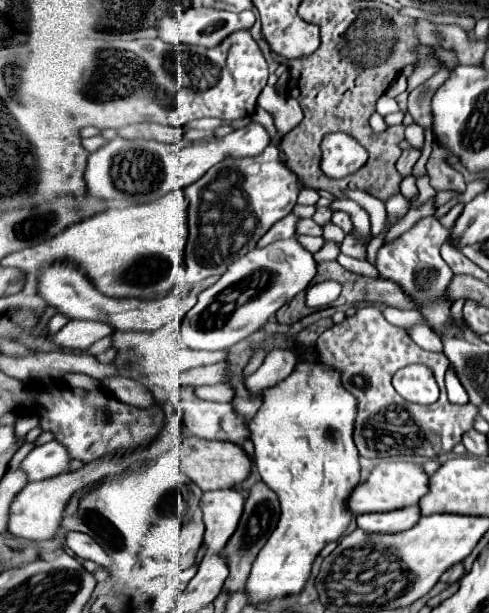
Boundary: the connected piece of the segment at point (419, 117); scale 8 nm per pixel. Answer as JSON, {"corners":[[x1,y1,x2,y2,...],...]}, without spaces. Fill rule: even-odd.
{"corners":[[446,69,438,71,434,74,430,81,422,83,420,87,416,87,414,91,410,91,408,97,408,111,414,117,414,123,418,123,420,127,432,127,432,109,430,109,430,101,432,95,436,93,436,89,442,85,450,76,450,72]]}

